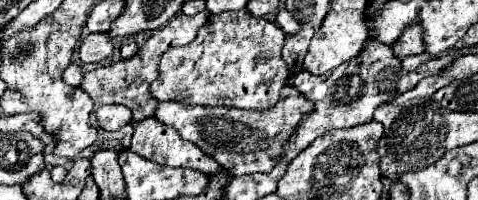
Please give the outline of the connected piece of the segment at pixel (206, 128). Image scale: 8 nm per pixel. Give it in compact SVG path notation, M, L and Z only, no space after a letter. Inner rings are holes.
M291 85L281 89L281 99L269 111L245 111L231 107L185 107L181 103L163 103L163 111L155 117L165 125L179 131L185 141L195 143L205 155L213 157L231 175L241 177L249 173L269 173L281 155L285 153L285 143L295 133L301 119L313 111L313 103L305 99L301 91Z

